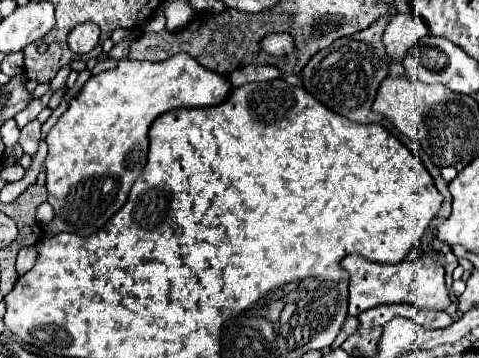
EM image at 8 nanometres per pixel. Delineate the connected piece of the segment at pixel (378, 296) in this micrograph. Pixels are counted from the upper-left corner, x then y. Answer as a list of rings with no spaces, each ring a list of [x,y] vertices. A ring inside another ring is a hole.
[[[350,254],[340,264],[350,274],[348,316],[358,316],[368,308],[396,302],[408,302],[414,304],[416,308],[434,308],[434,310],[446,310],[450,306],[450,294],[444,284],[444,268],[440,262],[434,262],[428,256],[420,256],[412,262],[404,260],[398,264],[378,264],[358,254]]]

